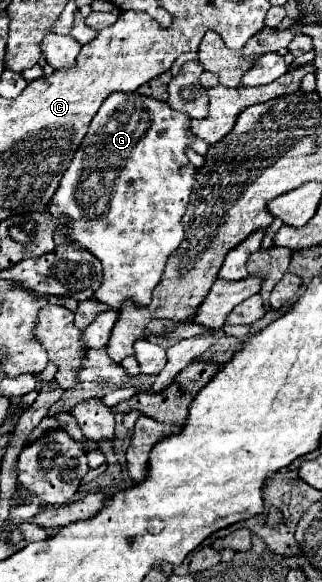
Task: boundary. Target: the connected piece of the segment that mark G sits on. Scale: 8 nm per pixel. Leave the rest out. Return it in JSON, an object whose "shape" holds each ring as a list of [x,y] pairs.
{"shape":[[[113,92],[91,120],[85,142],[81,142],[81,150],[77,150],[65,178],[61,178],[49,212],[53,218],[69,218],[69,224],[59,228],[61,234],[69,242],[89,250],[103,264],[103,284],[95,294],[99,302],[115,310],[121,310],[127,300],[135,306],[149,306],[151,292],[161,280],[167,258],[185,238],[181,218],[195,184],[195,168],[185,154],[191,148],[191,138],[191,118],[187,114],[173,110],[167,102],[137,92]]]}

